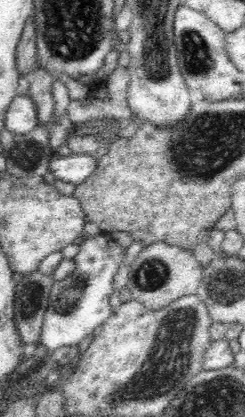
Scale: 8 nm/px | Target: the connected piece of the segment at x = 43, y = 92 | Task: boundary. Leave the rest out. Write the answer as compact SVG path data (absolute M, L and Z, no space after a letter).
M37 68L29 76L32 82L28 96L35 103L38 124L47 124L54 113L54 78L44 68Z

